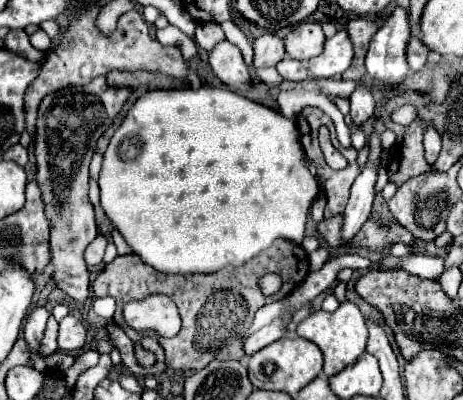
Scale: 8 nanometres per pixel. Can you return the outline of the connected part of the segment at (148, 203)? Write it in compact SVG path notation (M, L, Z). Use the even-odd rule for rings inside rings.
M200 88L200 90L150 90L142 94L120 128L114 132L102 162L102 172L98 178L100 186L100 206L106 212L110 224L124 236L126 244L134 254L142 258L148 266L164 274L196 274L196 272L216 272L226 266L242 266L262 250L266 250L276 238L284 238L296 244L304 240L304 226L308 218L308 206L318 196L318 182L310 174L306 166L306 156L300 146L300 138L296 134L296 122L292 118L282 116L280 112L256 104L244 96L234 94L226 88Z

